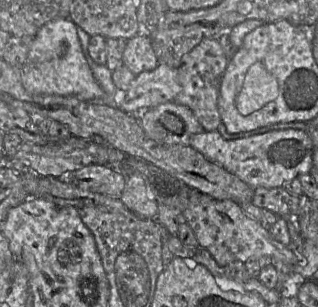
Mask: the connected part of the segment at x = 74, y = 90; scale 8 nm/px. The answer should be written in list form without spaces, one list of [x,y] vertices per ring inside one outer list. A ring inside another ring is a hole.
[[[70,18],[49,21],[38,30],[21,71],[23,86],[31,96],[74,96],[91,102],[100,100],[104,95],[84,57],[77,26]]]

